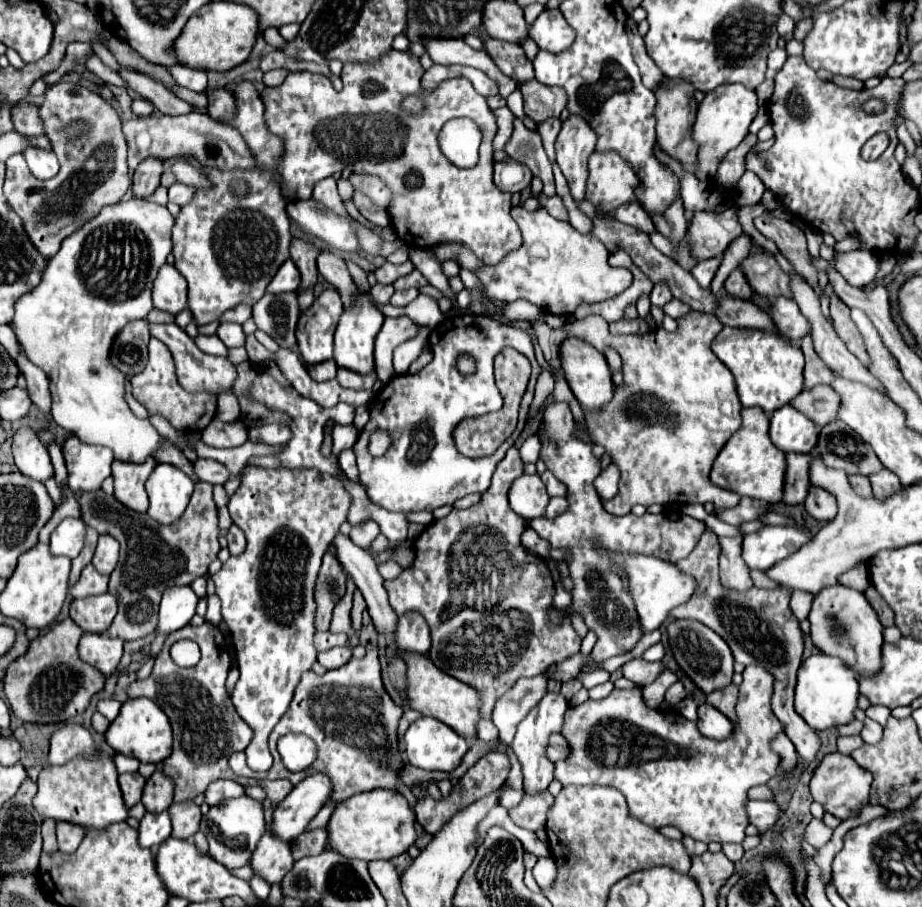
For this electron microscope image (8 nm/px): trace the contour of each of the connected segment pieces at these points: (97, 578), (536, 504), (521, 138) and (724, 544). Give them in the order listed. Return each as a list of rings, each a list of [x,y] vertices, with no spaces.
[[[89,564],[89,566],[83,568],[79,582],[69,590],[69,594],[73,598],[85,598],[85,596],[93,596],[93,594],[103,594],[103,592],[107,592],[107,582],[109,582],[109,576],[97,572],[95,566]]]
[[[523,474],[511,484],[509,506],[521,518],[533,520],[545,516],[547,504],[549,504],[549,494],[537,474],[535,476]]]
[[[515,120],[515,130],[513,130],[511,142],[507,144],[505,152],[511,158],[523,162],[533,172],[533,176],[543,180],[543,194],[547,198],[555,196],[553,168],[551,168],[551,162],[549,162],[549,158],[547,158],[547,154],[543,150],[541,136],[537,132],[527,130],[521,120]]]
[[[719,538],[721,544],[721,556],[719,556],[719,566],[721,566],[721,584],[731,590],[747,590],[753,586],[749,578],[749,566],[741,558],[743,550],[743,538]]]

